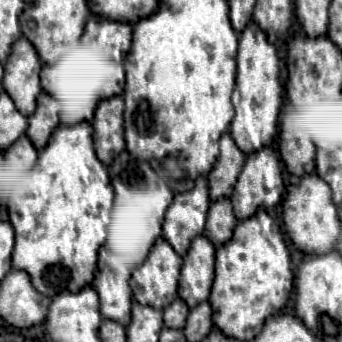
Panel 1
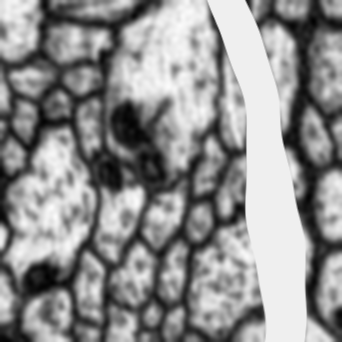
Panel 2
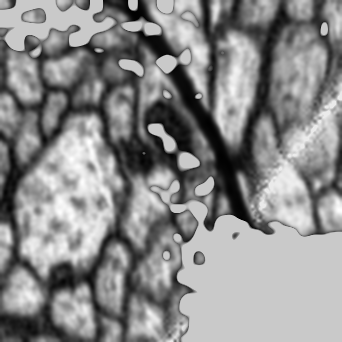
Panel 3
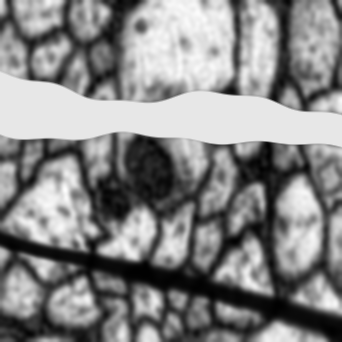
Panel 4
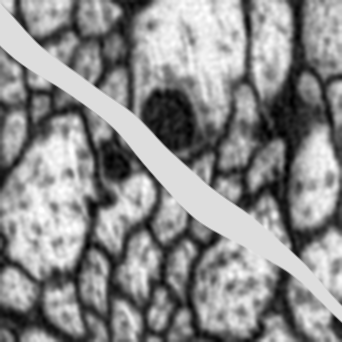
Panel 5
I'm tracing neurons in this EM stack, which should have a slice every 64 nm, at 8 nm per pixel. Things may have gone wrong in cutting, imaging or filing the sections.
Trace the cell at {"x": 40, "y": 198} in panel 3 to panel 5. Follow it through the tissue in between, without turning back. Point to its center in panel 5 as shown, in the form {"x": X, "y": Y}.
{"x": 44, "y": 207}

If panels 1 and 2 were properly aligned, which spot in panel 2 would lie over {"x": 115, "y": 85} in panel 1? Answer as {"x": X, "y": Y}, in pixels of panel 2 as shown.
{"x": 94, "y": 88}

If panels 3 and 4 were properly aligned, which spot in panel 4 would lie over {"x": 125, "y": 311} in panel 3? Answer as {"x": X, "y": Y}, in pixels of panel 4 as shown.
{"x": 131, "y": 293}

